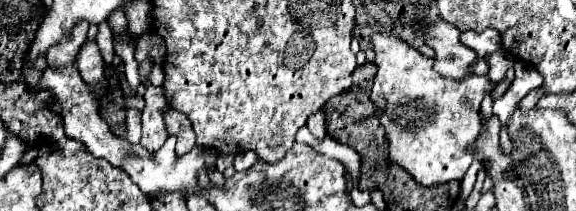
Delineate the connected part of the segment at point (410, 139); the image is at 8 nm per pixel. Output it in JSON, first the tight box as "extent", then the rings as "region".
{"extent":[370,32,490,186],"region":[[[384,32],[372,34],[372,48],[376,52],[374,62],[378,66],[378,74],[374,78],[370,100],[374,104],[376,116],[380,118],[380,124],[386,130],[388,162],[398,164],[422,186],[462,180],[468,166],[472,164],[472,154],[470,150],[466,150],[466,146],[474,142],[474,138],[478,136],[480,102],[484,98],[486,88],[490,88],[490,82],[484,76],[476,76],[476,74],[470,74],[470,78],[466,76],[462,80],[444,78],[432,68],[434,66],[432,58],[424,58],[416,48],[406,44],[402,38]]]}

